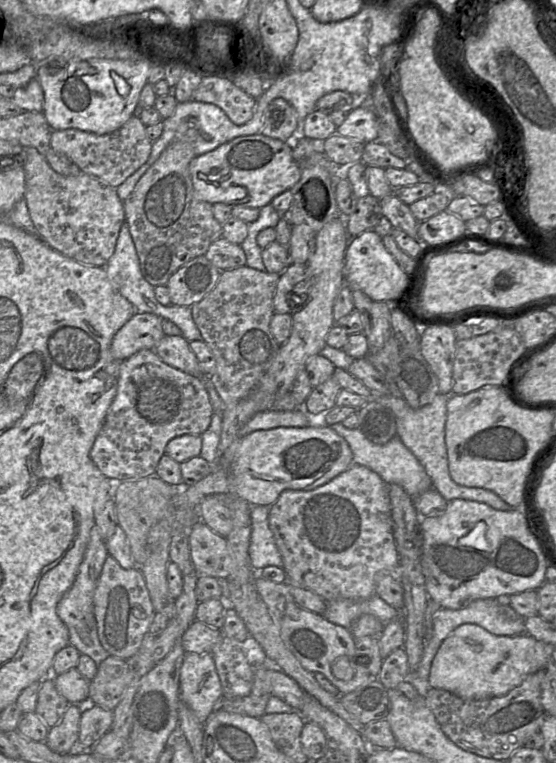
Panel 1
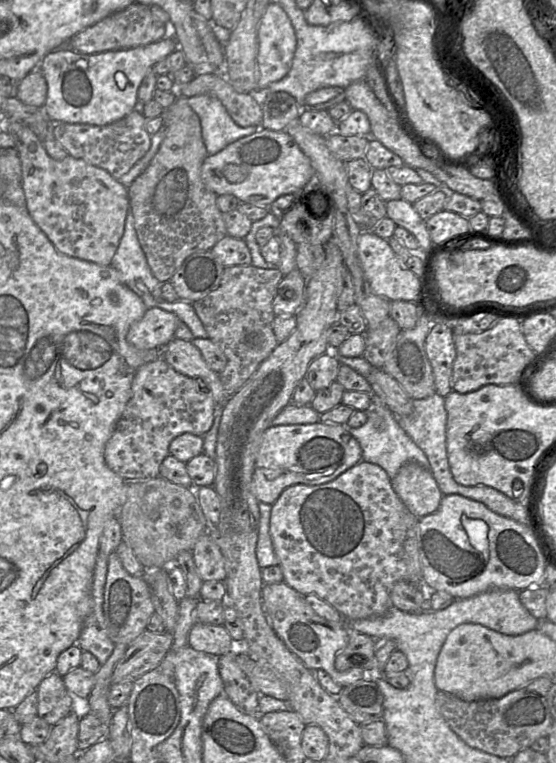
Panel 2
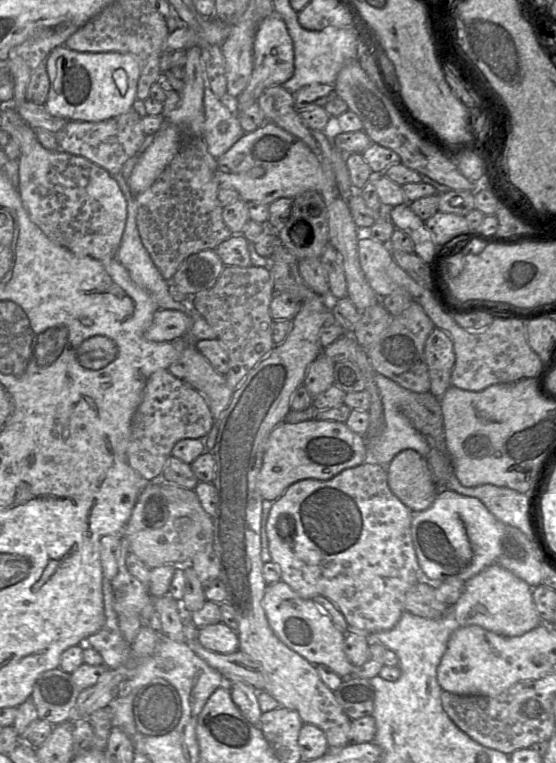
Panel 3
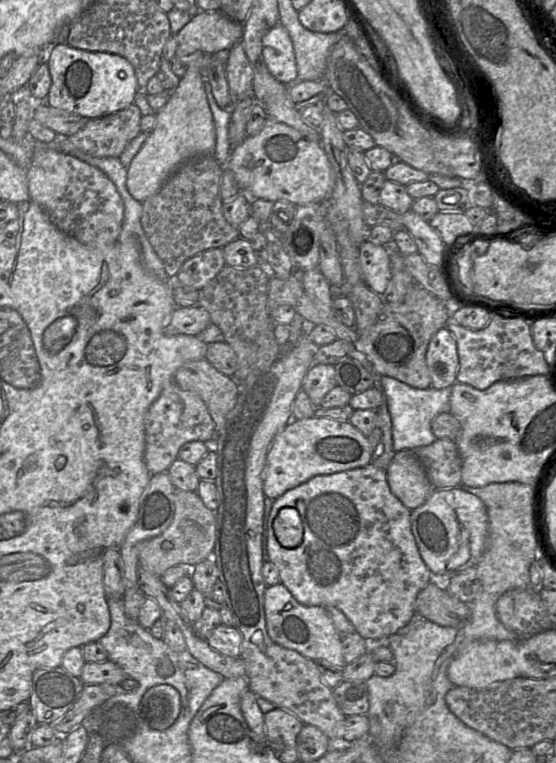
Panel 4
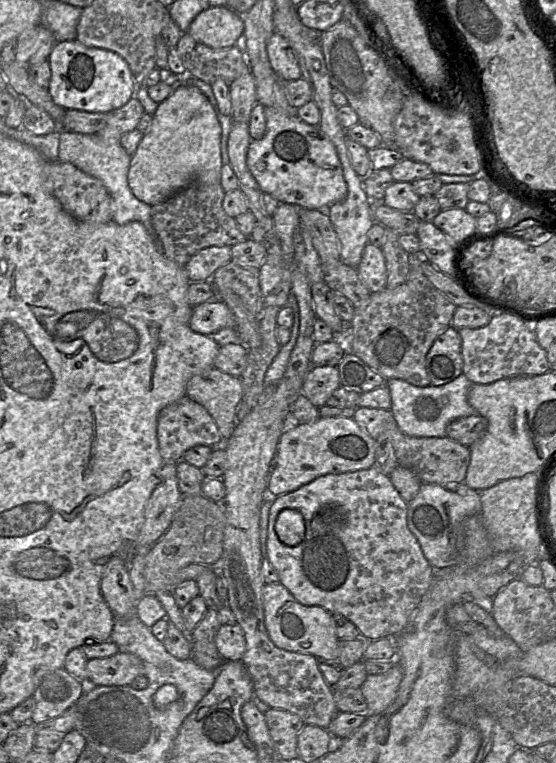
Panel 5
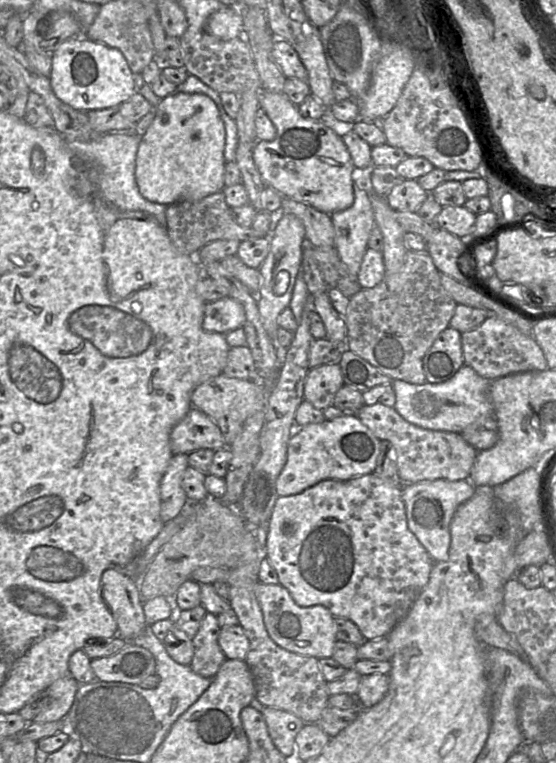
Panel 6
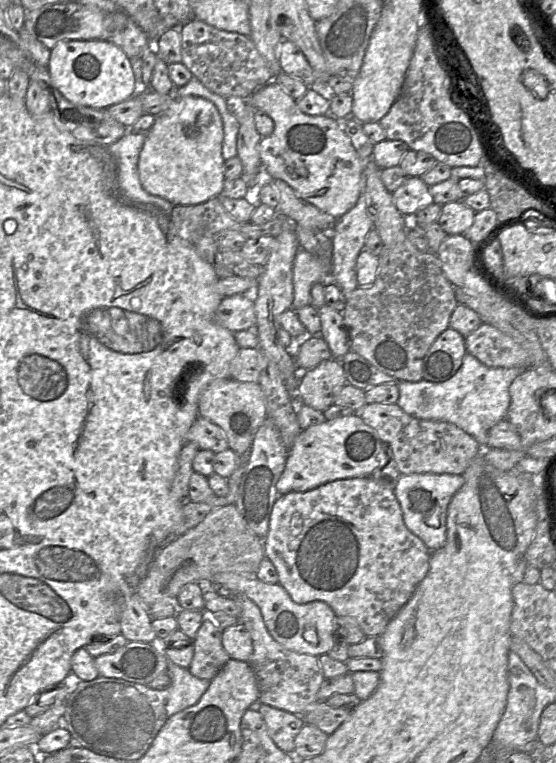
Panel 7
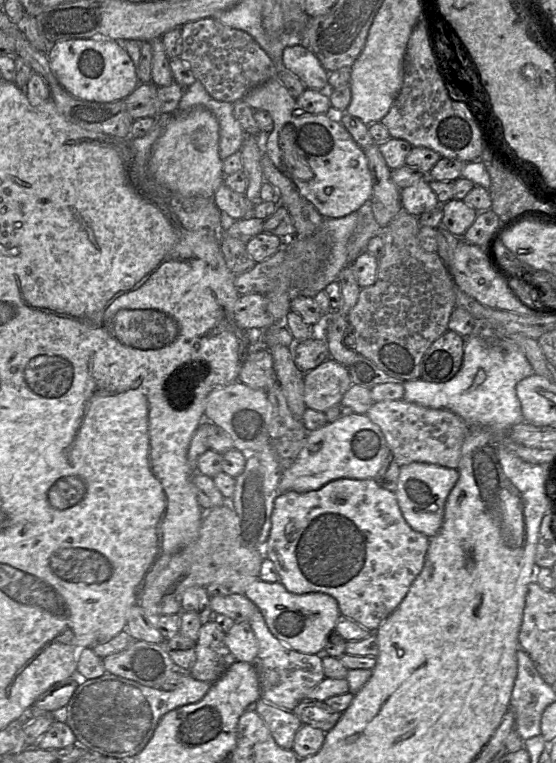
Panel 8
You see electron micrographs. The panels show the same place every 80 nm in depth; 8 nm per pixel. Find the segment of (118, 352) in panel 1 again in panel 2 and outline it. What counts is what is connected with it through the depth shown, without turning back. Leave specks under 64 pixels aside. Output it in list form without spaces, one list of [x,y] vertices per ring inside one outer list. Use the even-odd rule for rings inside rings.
[[[148,308],[143,317],[133,323],[128,330],[127,341],[138,349],[160,349],[169,343],[174,337],[174,332],[179,318],[170,312],[160,308]]]

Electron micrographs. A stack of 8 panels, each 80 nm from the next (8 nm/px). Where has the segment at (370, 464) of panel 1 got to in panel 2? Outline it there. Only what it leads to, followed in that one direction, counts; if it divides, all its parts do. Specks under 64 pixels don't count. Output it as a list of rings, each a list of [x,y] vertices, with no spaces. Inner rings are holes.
[[[373,396],[376,412],[371,411],[367,422],[359,428],[347,428],[358,441],[362,450],[362,461],[381,467],[393,479],[399,469],[407,462],[416,462],[429,469],[429,461],[424,452],[412,441],[396,421],[394,414]]]

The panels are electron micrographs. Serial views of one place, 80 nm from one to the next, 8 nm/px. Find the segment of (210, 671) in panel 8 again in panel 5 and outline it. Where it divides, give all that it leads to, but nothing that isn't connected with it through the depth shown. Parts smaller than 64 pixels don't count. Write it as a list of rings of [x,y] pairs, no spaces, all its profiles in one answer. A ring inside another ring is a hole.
[[[208,607],[191,634],[191,658],[204,669],[218,671],[223,662],[226,662],[215,645],[215,636],[221,625],[218,610]]]

